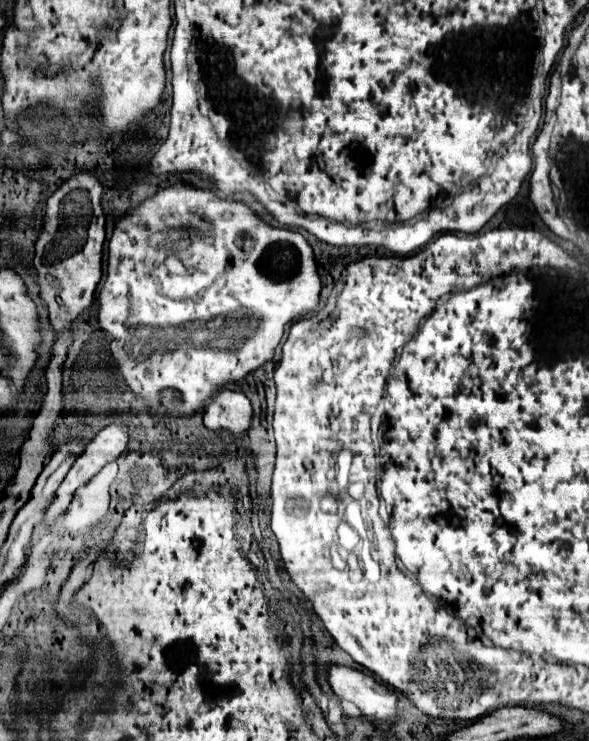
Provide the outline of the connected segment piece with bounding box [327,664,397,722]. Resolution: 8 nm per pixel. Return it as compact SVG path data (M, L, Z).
M331 664L327 668L327 680L335 696L353 702L361 714L373 720L391 722L397 714L397 694L393 688L361 670Z

